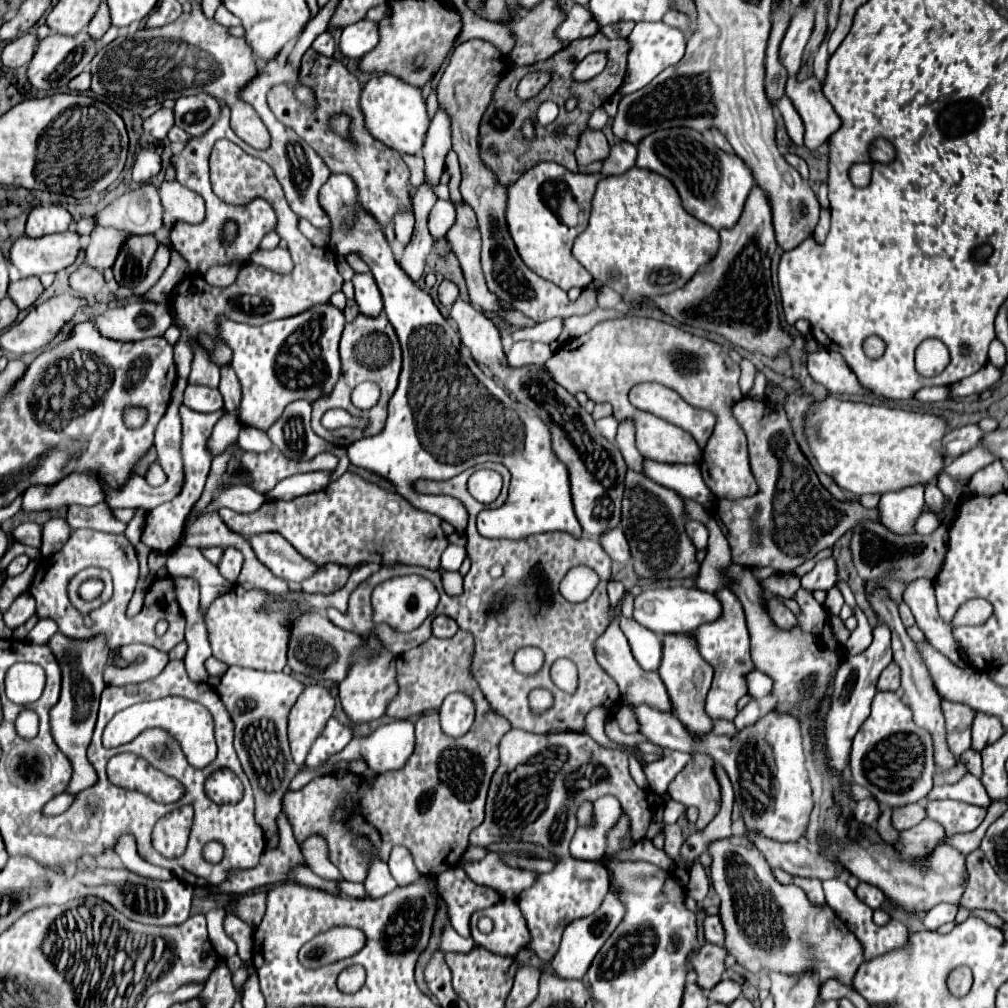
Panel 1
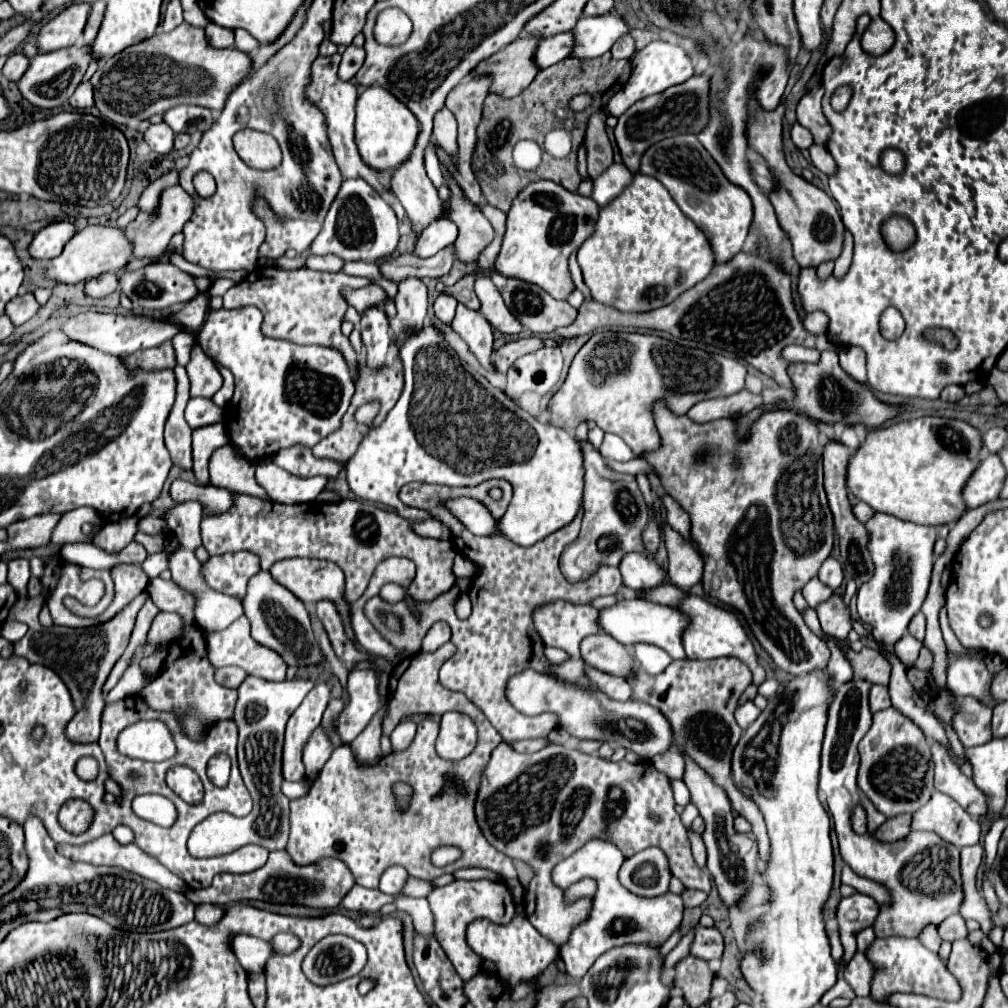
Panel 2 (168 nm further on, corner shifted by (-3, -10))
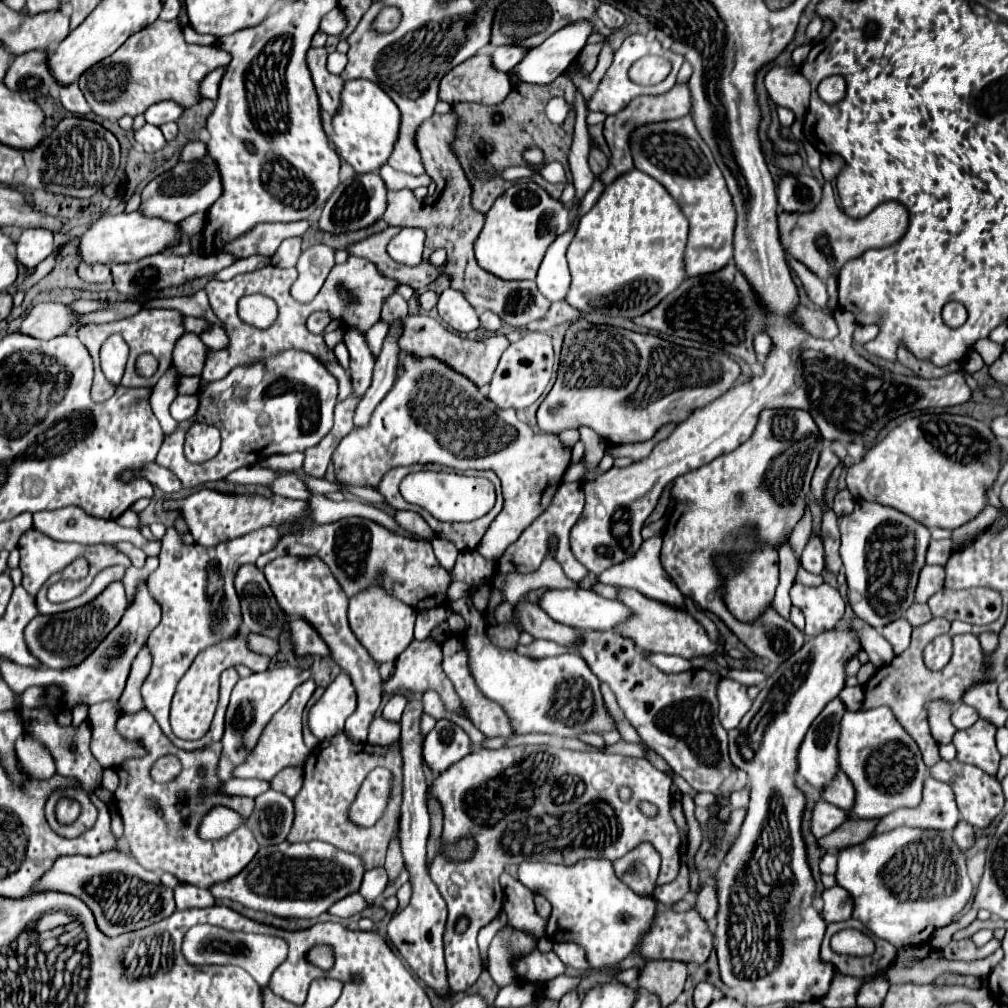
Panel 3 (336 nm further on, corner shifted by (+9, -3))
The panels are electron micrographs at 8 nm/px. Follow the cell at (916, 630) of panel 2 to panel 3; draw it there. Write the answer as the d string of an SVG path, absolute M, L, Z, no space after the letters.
M914 603L914 605L906 611L906 621L908 621L912 627L920 627L920 625L928 623L930 619L932 619L932 615L930 615L926 603Z

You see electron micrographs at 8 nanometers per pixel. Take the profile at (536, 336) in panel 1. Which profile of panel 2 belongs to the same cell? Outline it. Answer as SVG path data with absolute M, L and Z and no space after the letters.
M526 336L526 338L520 338L520 340L512 340L504 346L500 346L494 354L492 354L492 362L494 362L494 368L498 374L506 374L506 370L514 364L514 360L522 354L528 354L528 352L536 352L538 348L542 348L542 340L536 338L536 336Z

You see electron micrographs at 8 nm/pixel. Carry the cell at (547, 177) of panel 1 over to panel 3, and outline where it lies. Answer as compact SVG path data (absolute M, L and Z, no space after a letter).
M520 181L514 183L486 215L486 225L474 243L476 261L482 269L494 273L500 279L536 279L536 271L550 243L566 233L570 227L570 209L550 197L538 183Z

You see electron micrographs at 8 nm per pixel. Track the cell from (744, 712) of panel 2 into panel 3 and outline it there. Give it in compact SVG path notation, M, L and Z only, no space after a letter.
M722 679L718 687L718 699L720 699L720 723L724 729L734 729L738 727L740 719L746 715L750 709L752 701L746 695L746 687L732 681L732 679Z

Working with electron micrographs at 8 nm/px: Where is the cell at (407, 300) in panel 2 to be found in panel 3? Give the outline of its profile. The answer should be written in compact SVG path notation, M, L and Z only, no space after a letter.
M400 319L390 323L388 335L384 339L382 351L376 359L376 367L374 367L374 379L372 385L368 387L368 391L364 393L356 415L354 415L354 425L360 423L368 423L368 415L372 415L374 407L380 403L380 399L384 399L384 395L390 391L394 379L396 379L396 365L398 365L398 355L400 355L400 347L398 347L398 339L400 333L404 331L404 323Z

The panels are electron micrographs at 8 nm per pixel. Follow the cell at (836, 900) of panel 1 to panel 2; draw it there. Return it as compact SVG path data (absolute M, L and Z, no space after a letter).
M876 938L874 944L866 950L872 964L878 968L872 980L872 1000L878 1004L888 1004L888 998L896 992L906 994L924 994L928 998L957 1001L961 998L962 989L956 978L948 972L944 962L936 952L930 952L914 938Z

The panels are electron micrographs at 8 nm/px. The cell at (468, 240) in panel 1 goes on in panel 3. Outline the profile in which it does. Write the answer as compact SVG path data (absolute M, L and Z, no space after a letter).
M482 311L482 313L480 313L480 325L482 325L484 329L488 329L488 331L498 331L500 325L502 325L502 321L500 321L500 317L498 317L496 313L492 313L492 311Z

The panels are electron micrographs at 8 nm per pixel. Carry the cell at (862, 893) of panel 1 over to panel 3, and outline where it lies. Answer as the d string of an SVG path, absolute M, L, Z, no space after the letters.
M838 885L832 889L826 889L822 893L822 899L824 899L822 917L826 923L840 923L840 921L848 921L852 917L854 899L846 889L842 889Z

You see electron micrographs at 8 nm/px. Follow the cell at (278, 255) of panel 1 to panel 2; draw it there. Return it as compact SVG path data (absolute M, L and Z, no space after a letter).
M328 254L328 256L314 256L314 258L308 258L308 268L314 268L314 270L328 270L328 272L338 272L342 270L346 262L340 258L340 256L334 256L334 254Z

